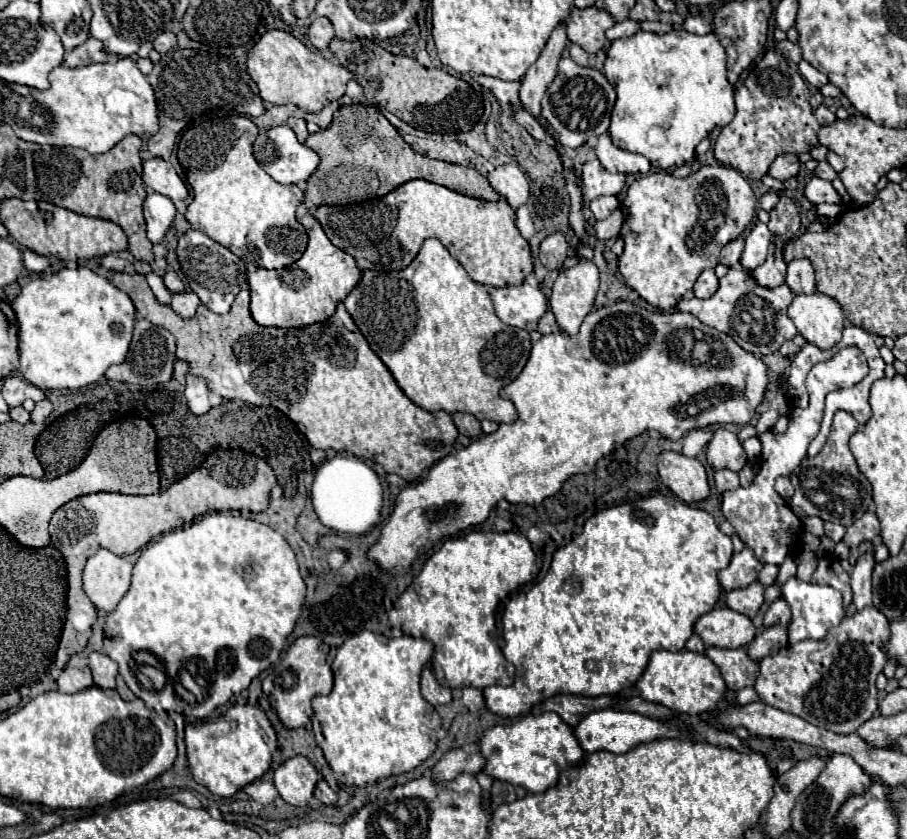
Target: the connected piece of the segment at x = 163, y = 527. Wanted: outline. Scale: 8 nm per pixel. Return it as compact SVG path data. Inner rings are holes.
M223 449L223 459L217 453L211 453L207 461L187 475L185 479L173 483L167 491L157 495L123 495L123 493L91 493L77 497L61 505L51 519L49 533L51 545L55 545L65 561L69 571L69 591L67 591L67 621L61 633L57 649L57 665L65 665L71 655L85 649L87 639L91 637L91 625L97 619L97 609L83 591L81 575L89 555L97 553L101 547L107 547L115 555L129 555L145 547L153 537L167 533L175 527L181 527L187 519L223 509L251 511L261 513L269 505L269 493L277 485L273 469L259 457L241 451L241 449Z

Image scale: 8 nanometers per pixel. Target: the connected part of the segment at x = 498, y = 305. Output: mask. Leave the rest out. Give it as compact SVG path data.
M521 283L517 287L497 287L491 293L497 317L517 329L535 331L537 321L547 311L547 299L539 287Z

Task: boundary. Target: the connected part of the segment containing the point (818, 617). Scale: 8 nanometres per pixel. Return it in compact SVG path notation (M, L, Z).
M793 577L783 585L783 597L791 605L793 617L789 623L789 643L799 643L805 639L821 639L831 627L839 625L841 619L845 617L845 603L843 597L837 589L829 585L813 585L813 583L803 583L801 579Z

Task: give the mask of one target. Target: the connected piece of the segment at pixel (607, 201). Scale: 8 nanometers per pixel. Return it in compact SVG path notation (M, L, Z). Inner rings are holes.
M597 197L589 203L589 209L597 221L607 219L613 213L613 209L617 209L617 207L619 207L617 197Z

